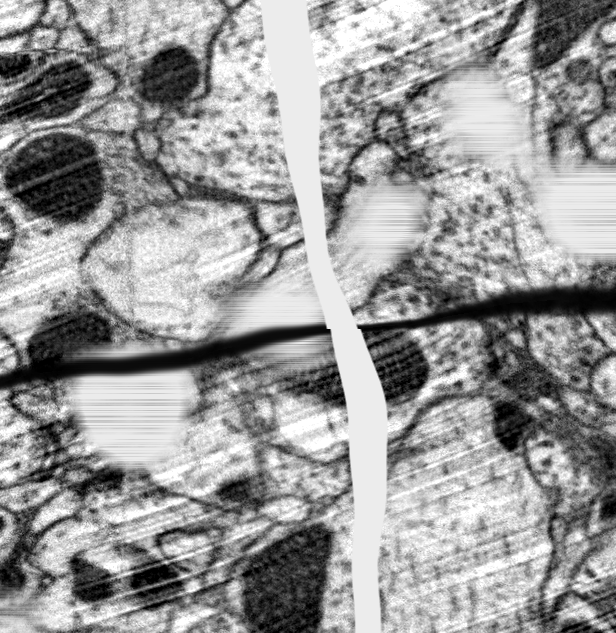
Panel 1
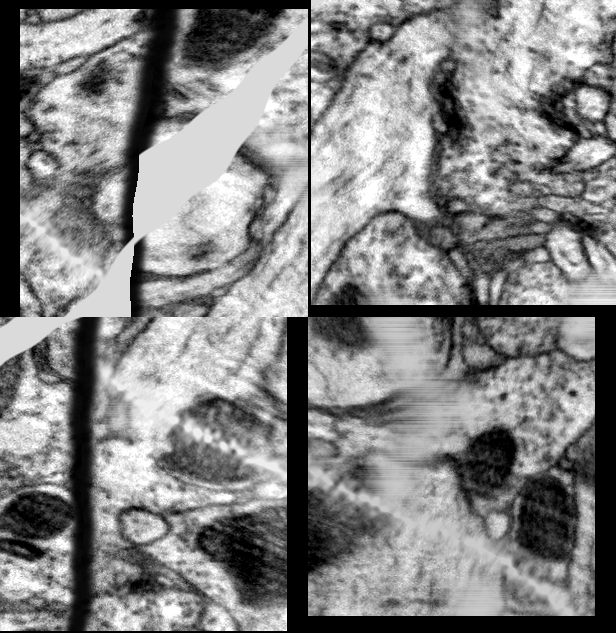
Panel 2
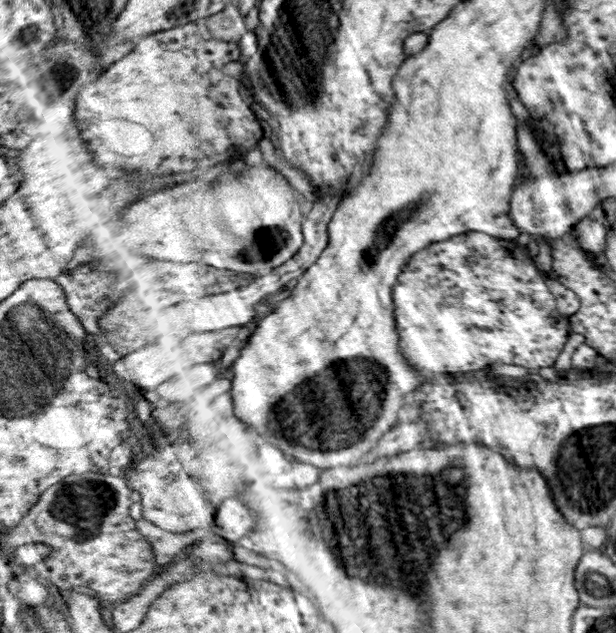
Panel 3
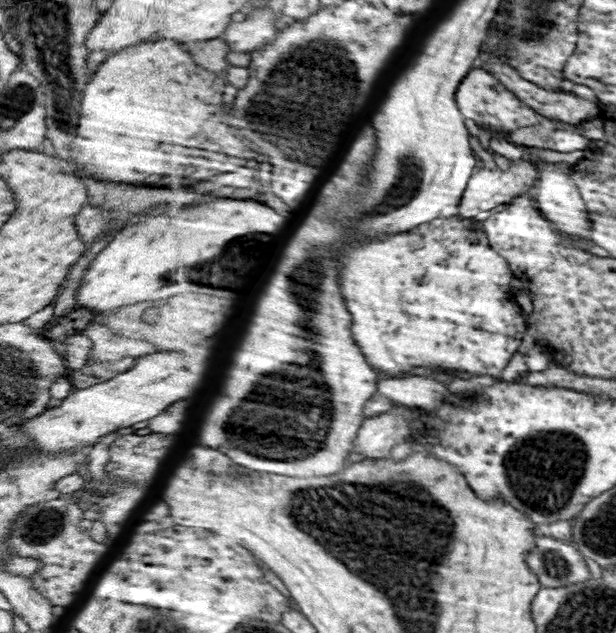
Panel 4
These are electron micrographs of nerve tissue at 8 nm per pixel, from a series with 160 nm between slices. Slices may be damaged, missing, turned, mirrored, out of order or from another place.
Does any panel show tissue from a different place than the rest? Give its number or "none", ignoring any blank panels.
none

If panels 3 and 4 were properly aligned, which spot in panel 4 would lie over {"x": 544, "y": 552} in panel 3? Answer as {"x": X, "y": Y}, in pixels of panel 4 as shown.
{"x": 504, "y": 544}

